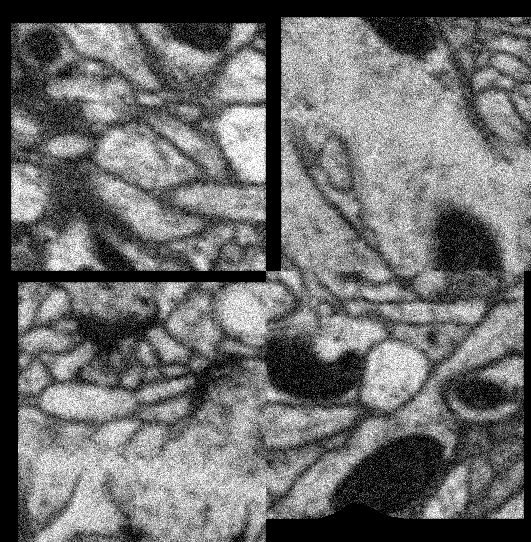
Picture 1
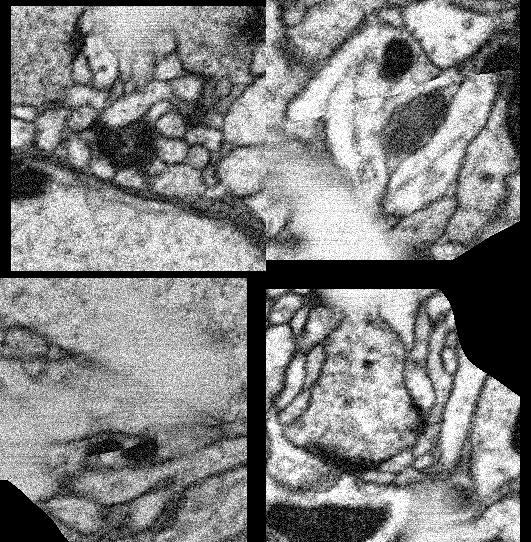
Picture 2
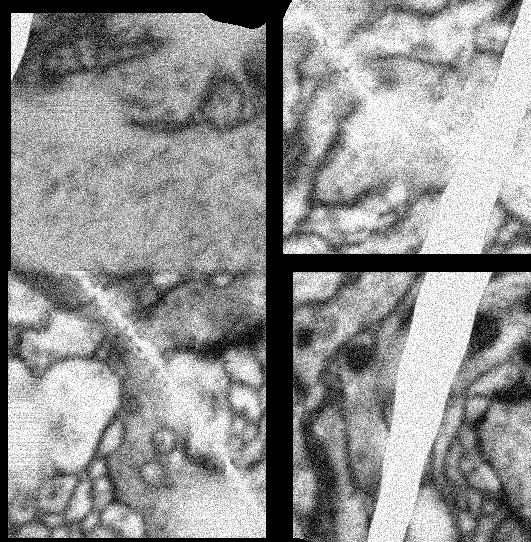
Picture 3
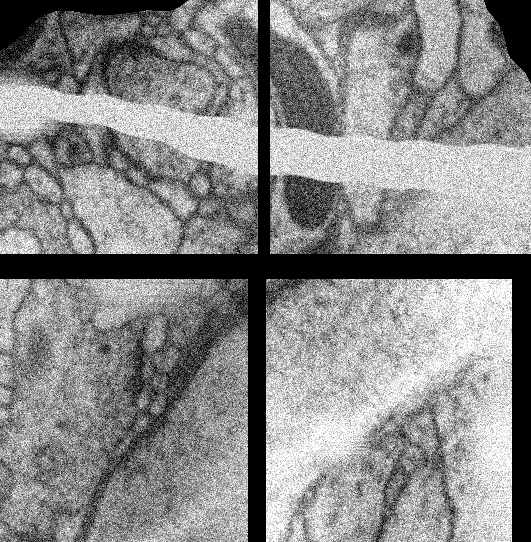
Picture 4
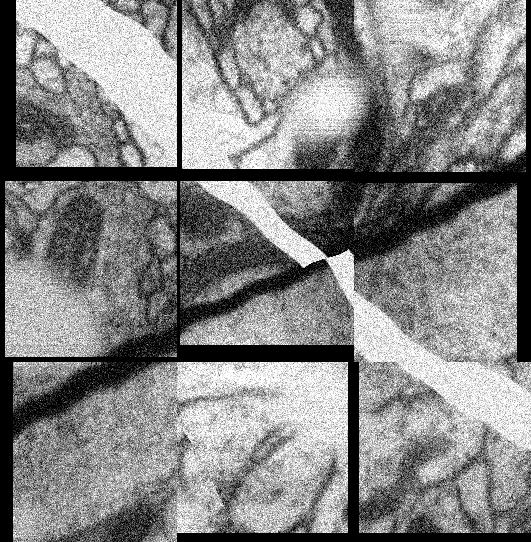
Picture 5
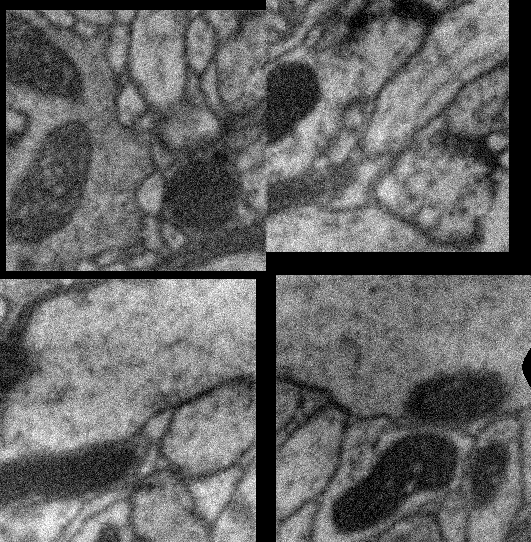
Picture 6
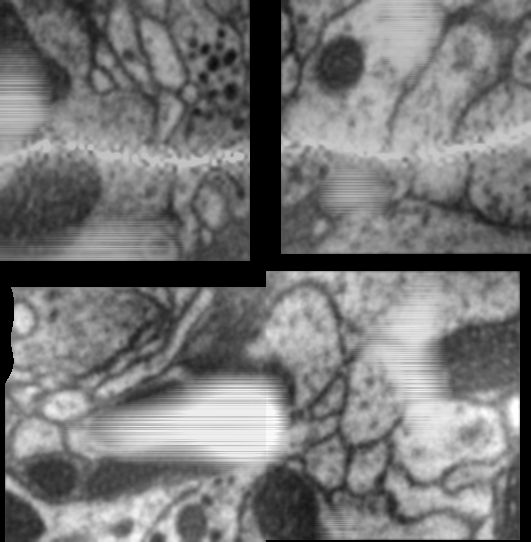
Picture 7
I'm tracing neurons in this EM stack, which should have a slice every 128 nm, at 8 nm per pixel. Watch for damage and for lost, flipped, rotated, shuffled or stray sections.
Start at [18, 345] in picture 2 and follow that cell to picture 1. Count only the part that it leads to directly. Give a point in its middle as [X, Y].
[331, 160]

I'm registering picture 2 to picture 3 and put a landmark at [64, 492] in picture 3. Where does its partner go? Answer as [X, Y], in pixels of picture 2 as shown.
[290, 311]

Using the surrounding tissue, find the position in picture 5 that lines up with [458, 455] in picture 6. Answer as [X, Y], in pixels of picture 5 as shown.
[466, 442]

